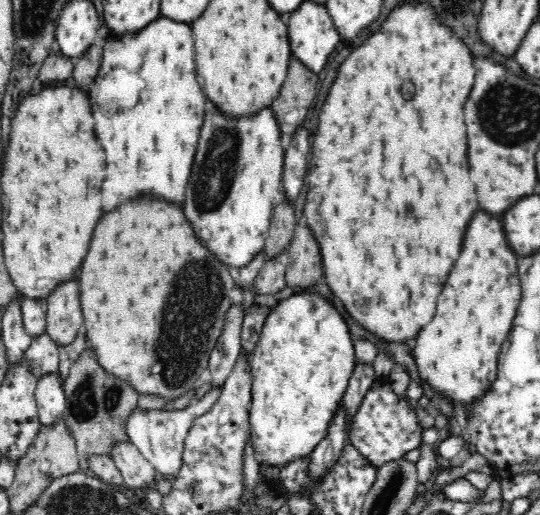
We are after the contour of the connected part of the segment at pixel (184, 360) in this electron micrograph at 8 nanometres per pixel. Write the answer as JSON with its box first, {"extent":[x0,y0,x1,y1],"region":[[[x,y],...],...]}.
{"extent":[79,203,236,403],"region":[[[133,203],[119,209],[119,213],[107,213],[103,215],[103,221],[99,221],[99,227],[95,229],[95,237],[87,255],[87,261],[83,263],[83,269],[79,273],[79,299],[81,299],[81,313],[83,314],[83,331],[88,347],[95,354],[95,362],[108,376],[113,376],[116,381],[127,384],[141,397],[159,397],[166,403],[174,401],[194,390],[197,379],[205,369],[208,369],[210,353],[219,343],[228,318],[228,313],[233,306],[229,300],[231,291],[236,285],[231,278],[229,270],[217,260],[207,249],[199,245],[199,241],[193,235],[193,229],[189,227],[187,219],[183,217],[183,211],[175,205],[163,205],[163,203]]]}

